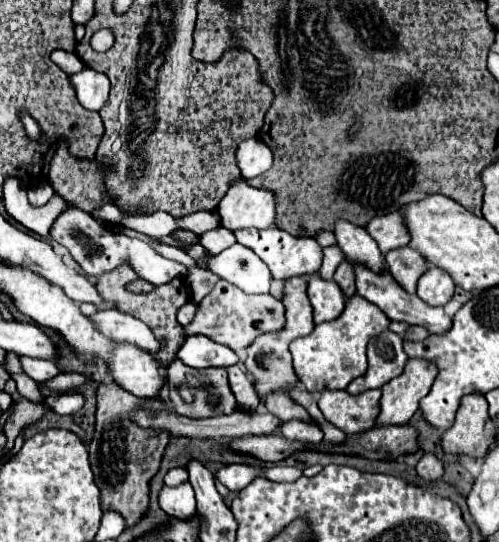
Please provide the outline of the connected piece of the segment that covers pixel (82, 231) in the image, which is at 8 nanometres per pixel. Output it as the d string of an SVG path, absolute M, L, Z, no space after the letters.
M68 204L68 210L64 214L60 214L60 218L56 218L56 222L52 224L50 236L58 244L62 244L70 250L72 258L84 268L84 272L88 276L102 276L104 272L110 272L110 270L114 270L116 266L124 264L124 262L132 264L132 268L140 274L140 278L150 282L150 284L164 284L164 282L170 282L172 278L186 278L188 276L188 272L182 264L162 258L146 242L142 242L138 238L112 236L112 232L104 230L92 218L92 214L88 214L84 210L78 210L78 206L72 206L72 204Z

